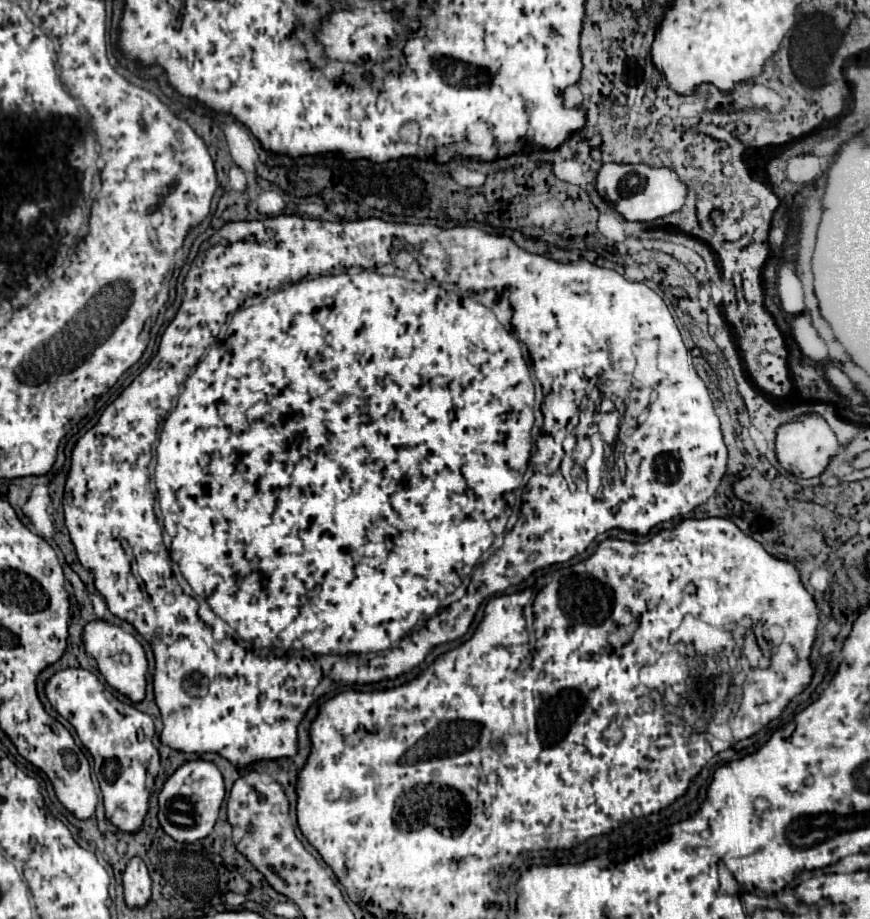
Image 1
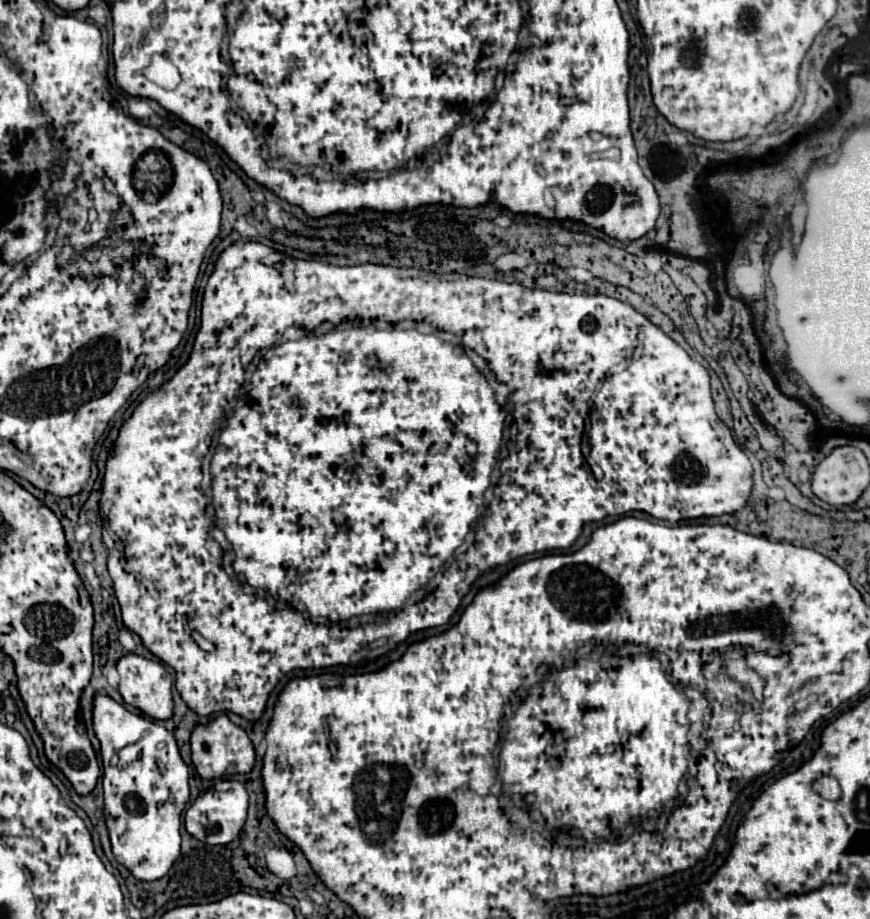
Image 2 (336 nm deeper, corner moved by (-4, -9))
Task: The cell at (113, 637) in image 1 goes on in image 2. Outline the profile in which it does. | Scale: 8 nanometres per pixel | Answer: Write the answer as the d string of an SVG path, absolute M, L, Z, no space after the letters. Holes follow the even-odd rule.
M128 653L124 657L118 659L116 669L120 673L120 683L118 683L118 691L122 695L122 699L140 709L144 715L152 717L152 719L170 719L174 705L172 705L172 675L166 671L166 667L162 663L144 659L136 653Z

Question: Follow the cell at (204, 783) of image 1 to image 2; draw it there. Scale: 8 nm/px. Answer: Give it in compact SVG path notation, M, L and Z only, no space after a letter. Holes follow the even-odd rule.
M224 779L215 782L212 789L198 795L198 799L190 805L190 809L184 815L184 827L186 831L208 845L226 845L234 841L246 821L246 809L248 809L248 793L240 781Z

